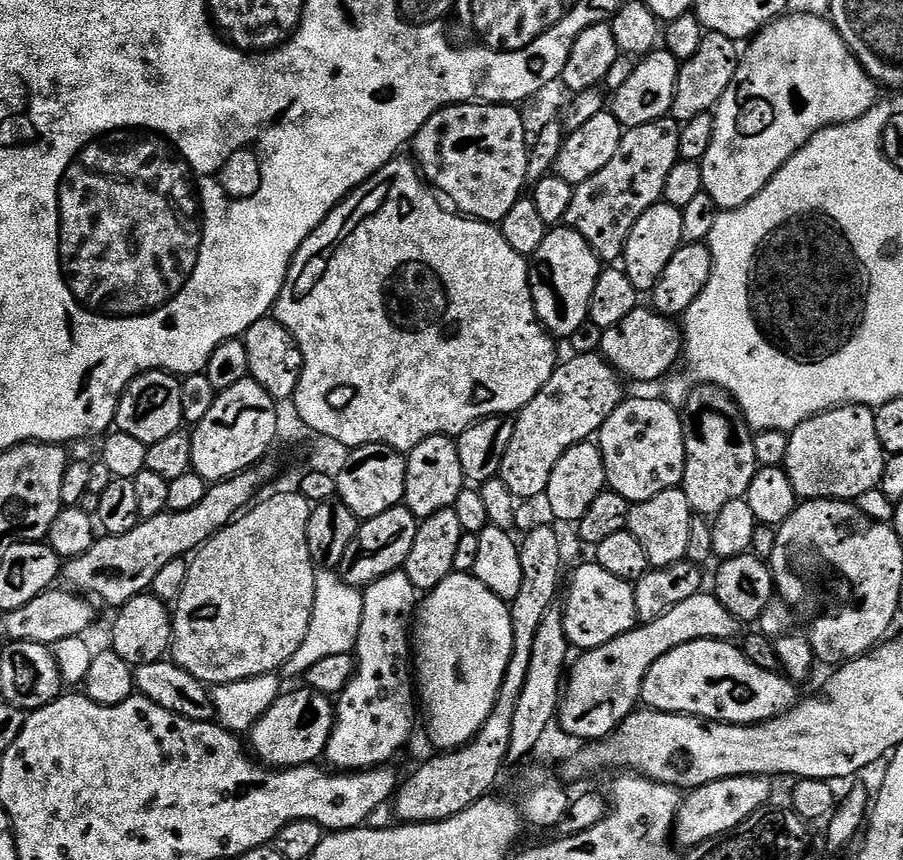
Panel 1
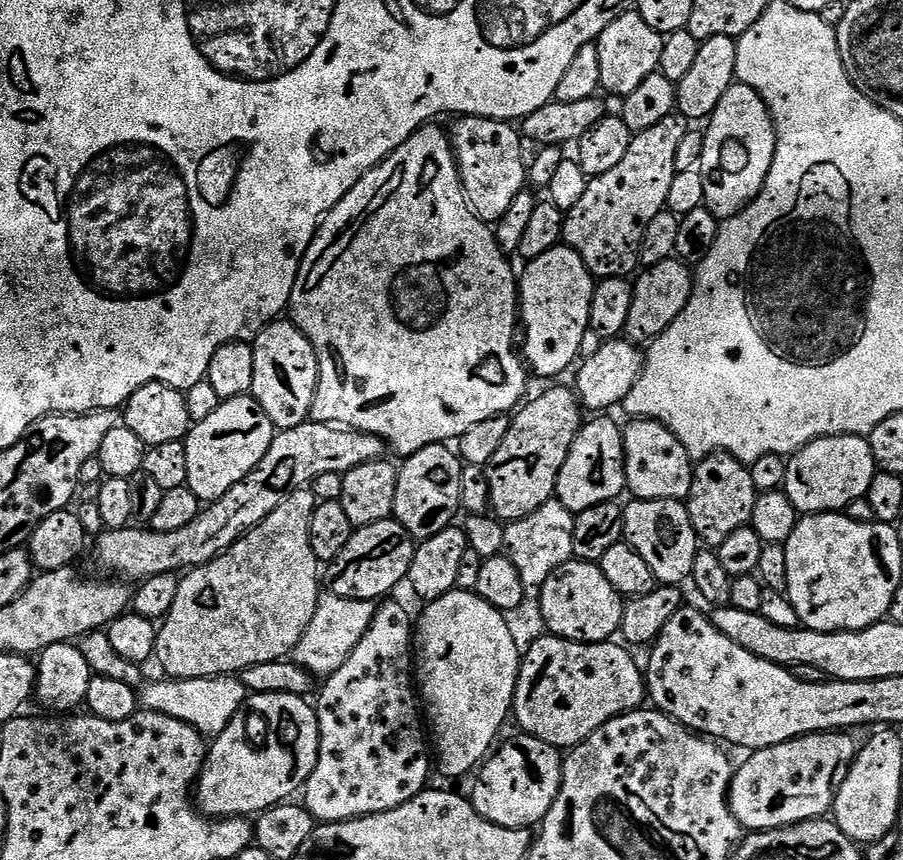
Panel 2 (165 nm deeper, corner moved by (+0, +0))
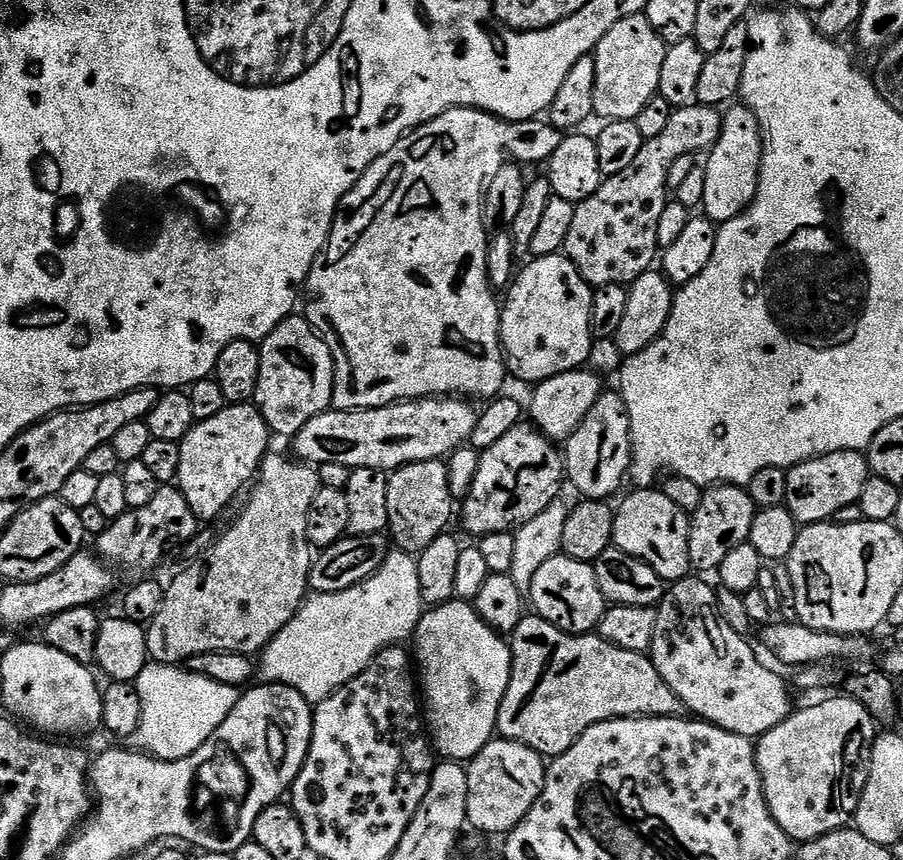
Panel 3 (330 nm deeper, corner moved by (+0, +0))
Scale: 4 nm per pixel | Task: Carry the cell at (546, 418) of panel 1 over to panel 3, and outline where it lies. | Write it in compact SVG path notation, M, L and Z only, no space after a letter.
M518 423L514 430L510 430L510 434L505 434L499 442L494 442L494 446L480 452L478 474L474 474L474 486L468 497L462 501L464 528L473 538L495 532L512 532L554 503L561 495L560 483L563 485L565 480L566 469L561 449L531 423Z

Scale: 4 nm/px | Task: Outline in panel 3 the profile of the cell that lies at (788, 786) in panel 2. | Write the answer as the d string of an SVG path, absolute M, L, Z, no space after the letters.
M837 694L833 700L812 704L809 708L793 711L774 730L755 741L756 761L762 774L764 793L772 817L786 830L794 842L817 840L839 828L849 827L856 815L862 790L868 777L868 756L872 742L878 735L878 725L872 716L858 702L849 696Z

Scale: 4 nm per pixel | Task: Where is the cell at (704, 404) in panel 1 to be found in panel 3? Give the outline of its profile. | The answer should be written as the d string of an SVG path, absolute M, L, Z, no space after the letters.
M735 484L709 487L698 510L690 516L690 562L693 569L700 574L715 573L720 569L726 554L730 554L734 546L748 543L750 526L754 526L757 511L747 487Z

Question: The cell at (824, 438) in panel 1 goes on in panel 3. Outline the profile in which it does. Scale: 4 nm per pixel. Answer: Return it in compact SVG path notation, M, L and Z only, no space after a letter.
M835 452L815 456L813 460L804 460L793 468L787 469L786 478L786 507L796 519L797 524L807 526L810 524L823 524L831 521L832 516L842 507L851 504L859 505L862 498L862 486L866 486L870 475L868 458L864 452Z

